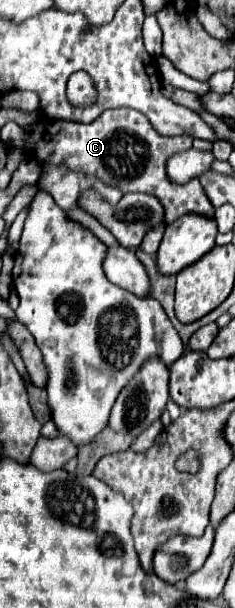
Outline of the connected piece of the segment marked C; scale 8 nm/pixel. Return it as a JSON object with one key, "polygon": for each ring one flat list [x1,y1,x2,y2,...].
{"polygon":[[118,107,104,111,94,123,74,123,74,121,50,121,42,119,38,125,26,131,24,153,34,157,40,165,64,165,72,171,84,171,96,175,122,193,148,193,162,201,166,223,176,221,182,215,196,213,202,217,214,217,214,207,208,201,200,181,190,181,188,185,172,185,164,177,164,161,178,151,190,149,192,137,162,137,148,117,136,109]]}

